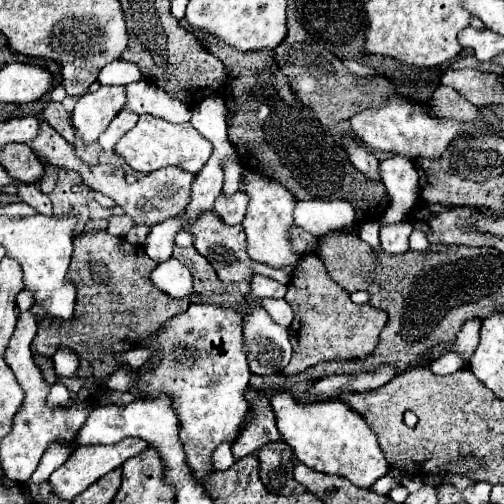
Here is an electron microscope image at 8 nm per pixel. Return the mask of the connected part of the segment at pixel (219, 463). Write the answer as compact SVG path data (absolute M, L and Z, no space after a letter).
M224 440L224 444L220 444L216 448L216 452L212 454L212 468L214 470L228 470L234 464L234 456L232 456L232 440Z

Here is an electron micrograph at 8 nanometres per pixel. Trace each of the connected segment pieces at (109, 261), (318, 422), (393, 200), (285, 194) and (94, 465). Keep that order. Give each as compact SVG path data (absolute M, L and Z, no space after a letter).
M88 232L88 234L76 236L74 240L76 240L74 242L76 250L74 250L72 264L70 264L70 270L66 276L68 282L72 282L76 286L74 318L58 320L54 316L44 316L38 322L38 332L32 340L32 354L52 360L52 356L58 348L62 348L62 346L72 348L72 352L76 352L78 360L80 360L78 372L72 378L62 376L60 380L72 394L78 394L82 388L86 388L90 394L88 400L96 404L96 400L100 400L104 394L108 394L106 380L112 376L112 372L116 372L118 368L126 368L126 364L122 364L114 358L116 352L126 352L126 350L112 350L112 346L120 346L120 342L124 342L126 346L128 344L140 346L142 340L154 336L158 330L162 330L170 318L186 312L186 308L190 306L190 300L188 298L184 298L184 300L170 298L152 284L148 274L156 268L156 262L152 262L140 246L130 246L124 238L110 236L108 232Z
M248 386L244 392L248 406L252 406L252 400L258 396L266 396L270 400L280 436L292 448L296 458L308 468L324 474L342 476L360 488L370 488L378 478L388 472L388 462L380 452L376 436L372 436L372 430L368 428L364 418L360 414L356 416L356 412L350 410L346 404L338 400L300 404L288 392L284 394L280 390L256 390L252 386Z
M390 156L380 160L380 178L386 186L390 206L380 220L382 226L400 222L420 198L420 176L414 162L406 156Z
M244 172L244 184L242 190L250 196L248 202L248 212L246 218L242 222L244 232L248 236L248 256L252 256L252 260L260 260L272 268L282 268L282 266L290 266L296 268L300 264L300 258L292 254L290 244L290 236L286 234L286 230L292 226L292 212L294 212L294 204L296 198L292 196L292 192L288 192L286 188L282 188L278 182L266 178L260 172Z
M124 438L116 444L110 446L102 446L102 444L88 444L88 446L76 446L74 452L70 454L70 458L52 472L50 476L50 484L52 484L52 492L72 500L76 494L84 492L92 482L96 482L100 476L104 476L106 472L112 472L116 468L120 468L128 458L134 458L138 454L142 454L146 450L146 442L140 438Z

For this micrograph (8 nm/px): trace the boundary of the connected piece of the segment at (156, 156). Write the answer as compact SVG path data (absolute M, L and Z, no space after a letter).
M140 116L138 124L118 142L116 152L130 164L132 170L150 174L164 166L178 166L186 172L198 174L212 156L212 144L192 124L172 124L156 116Z

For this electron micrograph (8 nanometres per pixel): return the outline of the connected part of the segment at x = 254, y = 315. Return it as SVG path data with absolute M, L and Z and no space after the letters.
M250 302L250 312L244 318L244 340L248 344L248 362L252 374L270 376L282 372L292 354L288 332L276 324L264 308Z

